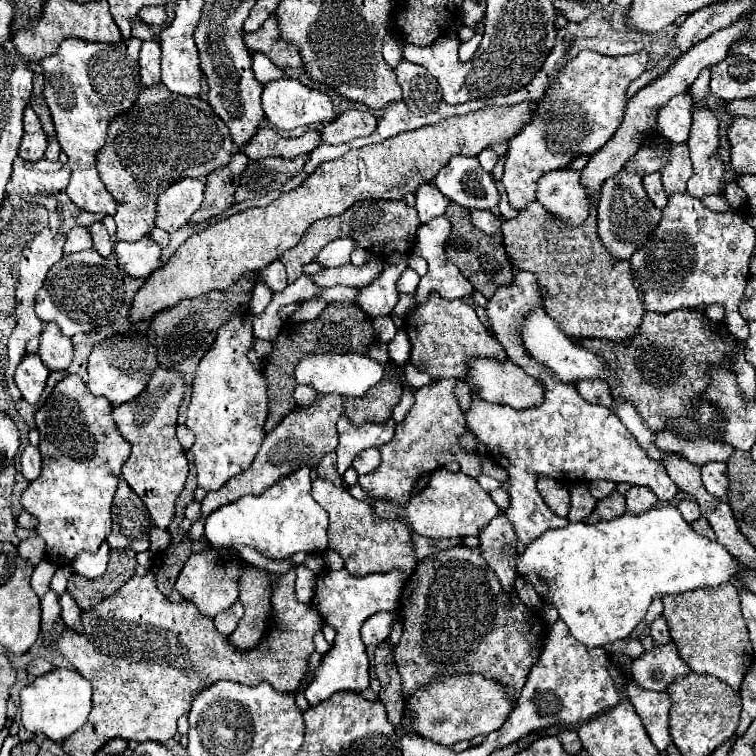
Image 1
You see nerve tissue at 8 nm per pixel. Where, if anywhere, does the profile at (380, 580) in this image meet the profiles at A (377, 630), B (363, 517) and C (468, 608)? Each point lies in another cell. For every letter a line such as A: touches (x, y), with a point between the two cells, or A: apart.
A: touches (366, 619)
B: touches (375, 572)
C: touches (400, 594)

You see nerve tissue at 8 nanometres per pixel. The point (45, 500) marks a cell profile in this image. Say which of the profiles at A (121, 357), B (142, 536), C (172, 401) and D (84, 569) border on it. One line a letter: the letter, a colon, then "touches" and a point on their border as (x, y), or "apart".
A: touches (98, 395)
B: touches (110, 508)
C: touches (122, 438)
D: touches (88, 551)

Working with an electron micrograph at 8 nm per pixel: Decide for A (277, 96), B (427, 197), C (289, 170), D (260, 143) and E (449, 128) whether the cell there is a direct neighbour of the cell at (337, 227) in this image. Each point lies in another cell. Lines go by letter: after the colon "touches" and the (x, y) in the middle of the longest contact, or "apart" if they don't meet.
A: apart
B: touches (417, 214)
C: apart
D: apart
E: touches (337, 215)

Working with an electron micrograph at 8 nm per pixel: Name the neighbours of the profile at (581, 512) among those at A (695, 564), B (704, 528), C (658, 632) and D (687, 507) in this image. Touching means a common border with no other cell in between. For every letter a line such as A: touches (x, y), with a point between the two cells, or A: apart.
A: touches (577, 522)
B: apart
C: apart
D: apart

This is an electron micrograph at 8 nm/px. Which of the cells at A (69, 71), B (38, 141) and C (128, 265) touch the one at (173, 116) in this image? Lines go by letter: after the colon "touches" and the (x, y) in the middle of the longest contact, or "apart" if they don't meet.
A: touches (104, 145)
B: apart
C: touches (132, 241)

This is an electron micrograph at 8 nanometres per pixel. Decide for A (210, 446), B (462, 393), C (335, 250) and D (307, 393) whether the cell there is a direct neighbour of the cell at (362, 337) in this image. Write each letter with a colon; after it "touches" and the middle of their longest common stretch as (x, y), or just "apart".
A: touches (268, 401)
B: apart
C: apart
D: touches (293, 395)

